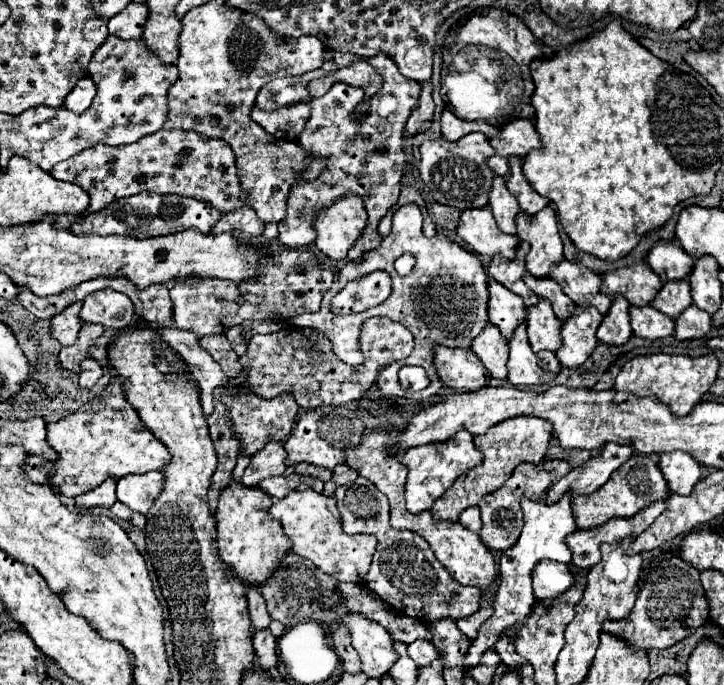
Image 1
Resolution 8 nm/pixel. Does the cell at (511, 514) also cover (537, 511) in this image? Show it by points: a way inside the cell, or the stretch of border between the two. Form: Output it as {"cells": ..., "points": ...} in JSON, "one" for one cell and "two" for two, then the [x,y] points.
{"cells":"two","points":[[503,551],[512,548],[521,537],[521,532],[524,526],[524,516],[521,508],[521,498],[529,498]]}

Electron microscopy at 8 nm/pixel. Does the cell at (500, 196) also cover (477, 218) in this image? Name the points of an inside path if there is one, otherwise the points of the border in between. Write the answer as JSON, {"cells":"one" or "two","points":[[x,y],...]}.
{"cells":"two","points":[[488,207],[491,209],[491,212],[493,213],[494,219],[496,220],[499,230],[501,230],[503,234],[516,235]]}

